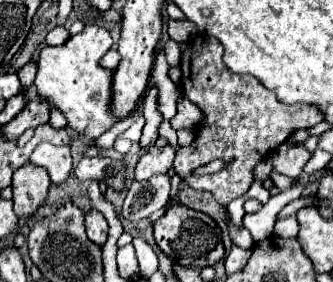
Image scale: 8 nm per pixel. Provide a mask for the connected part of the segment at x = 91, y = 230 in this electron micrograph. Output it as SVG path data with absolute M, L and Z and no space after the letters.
M90 211L86 213L86 233L88 239L96 245L104 245L108 239L108 223L100 211Z

